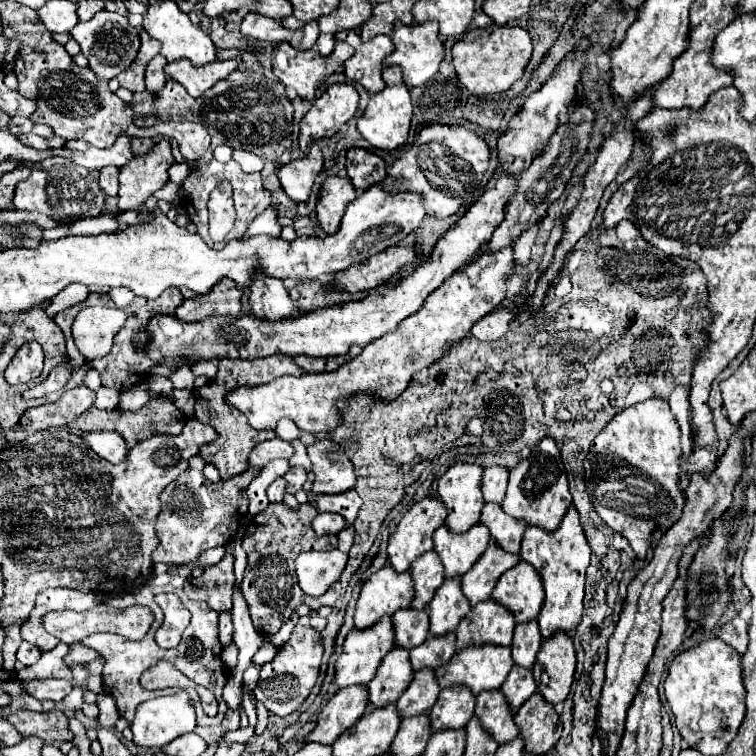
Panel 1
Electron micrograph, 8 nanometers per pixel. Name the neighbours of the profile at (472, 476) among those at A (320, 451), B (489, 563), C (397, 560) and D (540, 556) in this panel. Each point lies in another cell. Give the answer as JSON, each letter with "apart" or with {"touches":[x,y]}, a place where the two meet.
{"A":"apart","B":"apart","C":{"touches":[445,510]},"D":"apart"}

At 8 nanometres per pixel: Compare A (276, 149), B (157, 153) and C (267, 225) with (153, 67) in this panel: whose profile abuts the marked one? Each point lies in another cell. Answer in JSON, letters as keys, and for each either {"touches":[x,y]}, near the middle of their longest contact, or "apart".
{"A":{"touches":[163,87]},"B":"apart","C":"apart"}

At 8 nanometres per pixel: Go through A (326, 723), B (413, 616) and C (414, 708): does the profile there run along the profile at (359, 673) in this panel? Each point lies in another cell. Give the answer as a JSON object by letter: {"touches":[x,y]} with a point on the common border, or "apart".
{"A":{"touches":[352,684]},"B":{"touches":[393,632]},"C":"apart"}

